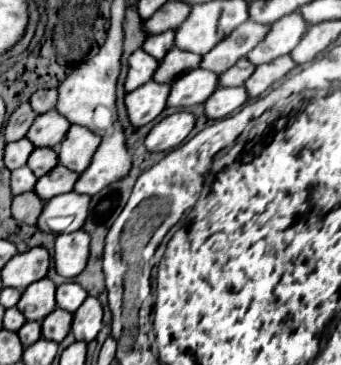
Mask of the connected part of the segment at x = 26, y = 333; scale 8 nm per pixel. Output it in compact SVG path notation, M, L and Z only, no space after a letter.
M27 321L17 333L19 333L23 347L29 347L31 343L35 343L41 337L41 323L39 321Z

